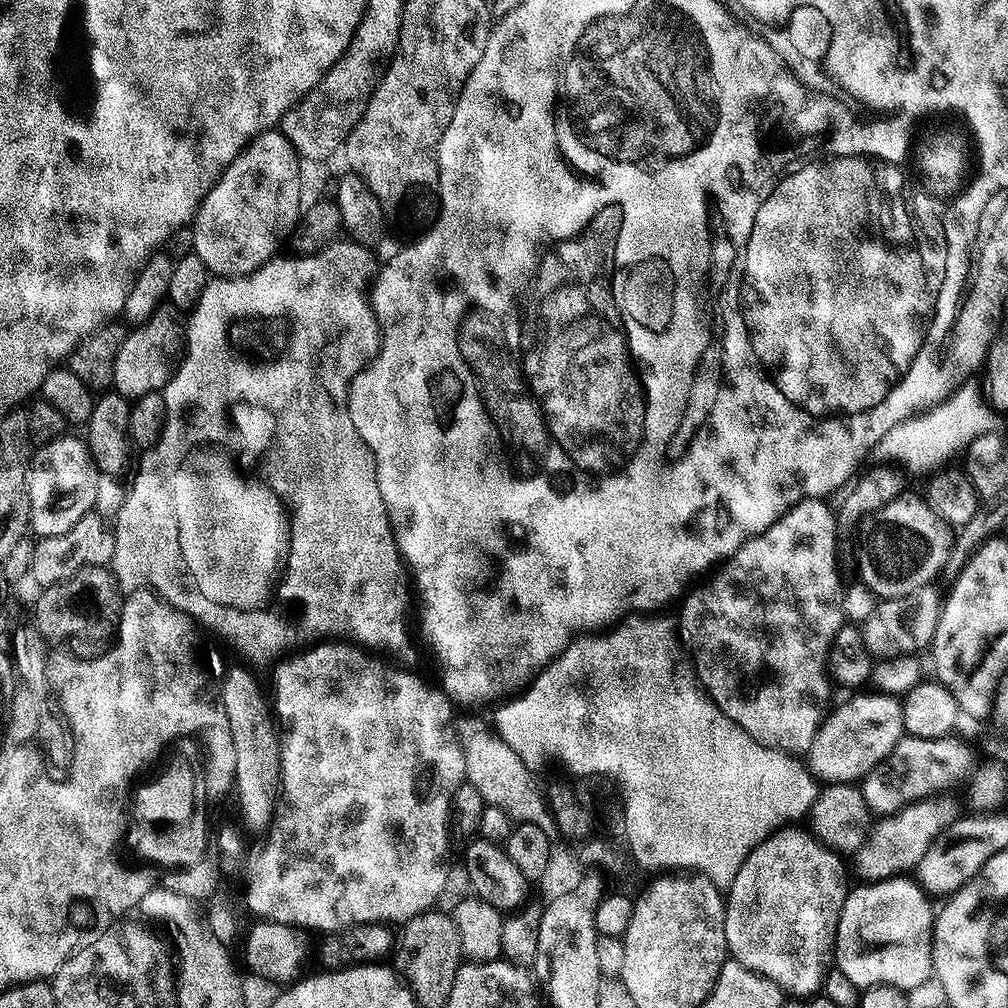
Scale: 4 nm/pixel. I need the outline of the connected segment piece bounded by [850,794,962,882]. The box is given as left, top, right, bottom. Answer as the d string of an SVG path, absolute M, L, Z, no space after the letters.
M952 794L925 796L889 816L879 817L869 827L868 837L862 842L862 846L858 846L850 856L852 868L860 875L859 879L871 882L911 873L922 854L926 854L926 850L934 842L934 838L938 838L940 831L949 828L962 815L959 802L948 795Z

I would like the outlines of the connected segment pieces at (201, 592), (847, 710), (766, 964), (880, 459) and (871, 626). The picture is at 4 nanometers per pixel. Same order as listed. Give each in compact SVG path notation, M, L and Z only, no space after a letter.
M338 242L321 253L291 255L281 255L279 258L267 260L258 271L252 272L248 276L209 279L207 286L204 287L202 294L198 298L198 302L187 313L182 355L177 363L176 371L172 373L172 377L165 382L162 389L164 397L164 428L160 431L160 437L157 438L155 444L143 449L144 457L137 464L135 461L134 471L131 473L131 476L133 475L132 485L128 488L128 497L121 502L120 509L116 512L116 528L114 527L112 532L114 538L114 552L110 565L112 575L115 576L116 583L120 585L125 593L139 592L141 590L155 592L167 604L192 617L199 627L201 624L202 627L217 632L222 639L228 641L227 647L229 649L235 650L243 659L245 656L249 661L244 660L252 666L264 664L267 660L269 662L275 661L277 658L307 645L309 642L319 642L329 638L343 638L345 641L355 642L373 653L384 654L380 652L389 652L390 655L404 660L411 654L412 648L408 645L407 634L404 633L404 618L402 616L404 612L404 592L402 589L396 588L396 583L400 580L399 574L396 573L397 561L395 559L392 561L388 557L388 548L384 545L385 533L390 528L388 513L384 511L384 503L376 485L376 466L372 463L372 454L362 442L358 430L354 430L354 422L350 422L350 414L348 413L348 385L352 383L354 377L359 376L361 372L367 369L369 364L375 361L376 352L380 349L380 324L372 312L368 293L370 281L374 276L374 267L372 268L374 256L365 245L351 242Z
M868 690L865 696L852 696L825 715L820 729L808 744L806 767L817 781L825 785L851 784L881 764L903 735L901 701L895 695Z
M781 826L766 839L757 844L747 856L744 857L738 874L734 874L734 882L726 890L726 903L724 906L724 947L727 955L736 960L746 970L754 970L760 976L765 976L770 982L777 984L785 994L792 998L808 998L821 991L824 983L824 973L830 964L830 953L834 948L834 925L840 917L840 906L844 903L846 887L844 888L844 868L840 865L841 857L831 848L825 848L811 831L798 826Z
M964 384L935 408L929 408L927 412L921 412L894 426L894 430L890 430L890 434L886 434L882 442L872 447L871 463L876 466L899 466L909 473L932 474L943 469L947 460L954 459L956 455L957 459L967 449L968 444L974 442L974 438L997 427L997 413L989 407L981 389L977 385L976 389L974 384Z
M936 586L919 588L914 594L897 600L877 603L877 608L859 625L860 643L865 652L877 661L895 656L910 656L918 649L927 649L934 638L942 607L942 592Z

